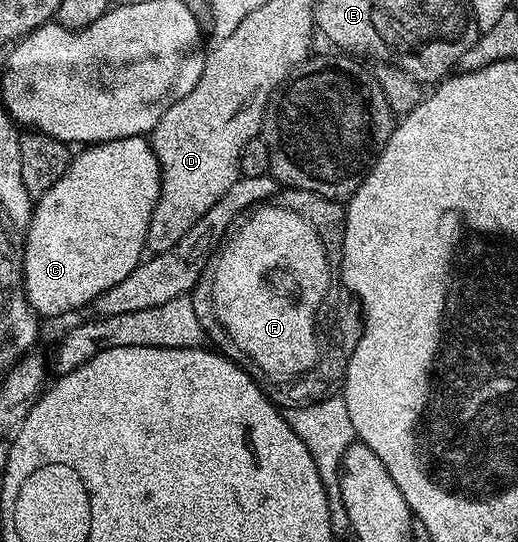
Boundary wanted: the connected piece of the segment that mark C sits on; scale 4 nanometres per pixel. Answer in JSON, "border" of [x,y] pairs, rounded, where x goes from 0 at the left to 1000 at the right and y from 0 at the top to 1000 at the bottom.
{"border":[[[280,251],[195,260],[189,268],[164,269],[156,279],[141,284],[131,315],[124,315],[124,323],[116,323],[114,336],[93,345],[93,352],[85,352],[85,360],[66,371],[66,395],[58,400],[58,417],[46,426],[42,526],[50,531],[54,559],[75,587],[120,585],[125,577],[143,577],[156,563],[172,565],[180,559],[185,544],[201,544],[201,537],[208,537],[208,530],[224,530],[224,522],[232,522],[232,515],[247,515],[247,507],[276,480],[286,411],[293,404],[293,389],[305,373],[311,336],[313,317],[305,306],[305,295]]]}

